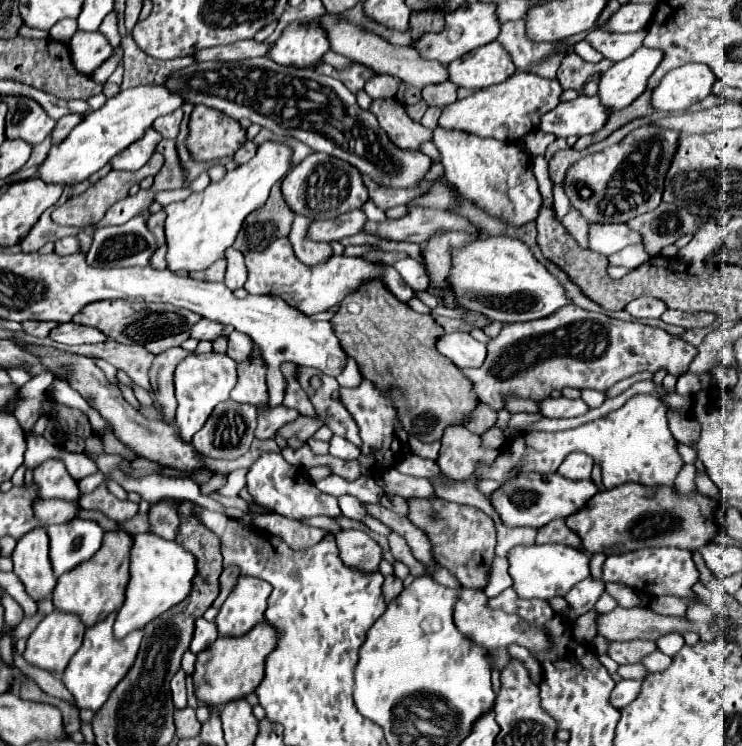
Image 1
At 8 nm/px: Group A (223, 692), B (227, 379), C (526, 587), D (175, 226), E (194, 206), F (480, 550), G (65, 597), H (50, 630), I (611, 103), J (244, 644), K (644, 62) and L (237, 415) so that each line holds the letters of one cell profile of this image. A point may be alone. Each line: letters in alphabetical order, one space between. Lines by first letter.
A J
B
C
D E
F
G
H
I K
L

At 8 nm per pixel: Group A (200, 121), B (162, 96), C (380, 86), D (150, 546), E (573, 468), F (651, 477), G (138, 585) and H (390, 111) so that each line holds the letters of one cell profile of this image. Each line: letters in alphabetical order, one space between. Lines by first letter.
A
B
C
D G
E
F
H

